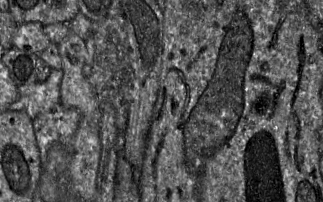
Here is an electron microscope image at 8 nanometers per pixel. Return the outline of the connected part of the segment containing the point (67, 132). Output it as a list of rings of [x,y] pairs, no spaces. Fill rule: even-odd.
[[[58,103],[50,111],[39,114],[32,119],[35,144],[41,166],[51,146],[56,144],[69,145],[80,118],[77,110]]]

